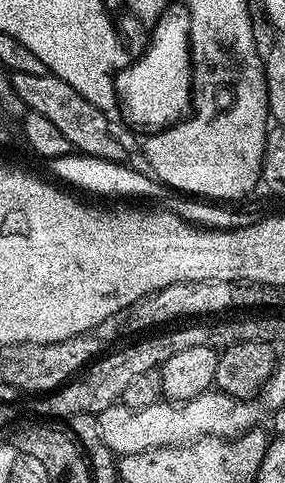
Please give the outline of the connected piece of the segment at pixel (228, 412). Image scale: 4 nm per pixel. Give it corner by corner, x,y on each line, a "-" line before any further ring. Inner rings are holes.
211,389
186,403
159,401
148,409
136,409
115,405
96,415
98,435
104,446
115,456
144,453
157,447
181,447
197,439
234,439
255,426
258,419
257,402
234,399
223,391

